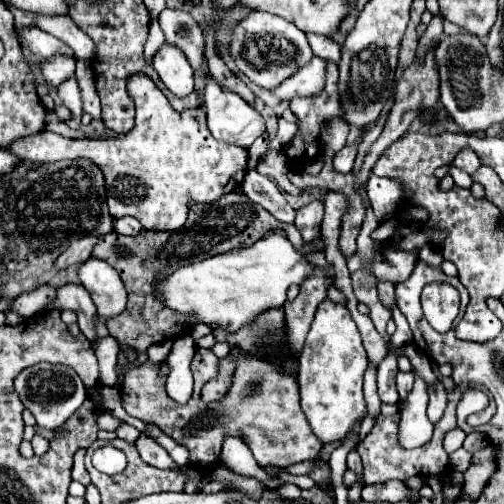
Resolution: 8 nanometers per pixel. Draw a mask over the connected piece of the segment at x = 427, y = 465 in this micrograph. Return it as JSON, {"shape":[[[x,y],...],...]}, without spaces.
{"shape":[[[454,385],[452,391],[448,391],[448,403],[444,409],[444,415],[438,423],[434,423],[434,435],[432,439],[418,447],[418,449],[404,449],[398,443],[398,421],[400,421],[400,413],[394,415],[380,415],[376,419],[374,429],[366,435],[366,439],[356,447],[362,463],[364,463],[364,485],[376,485],[376,483],[384,483],[388,479],[408,479],[408,477],[428,477],[428,475],[444,475],[448,471],[448,453],[442,447],[442,439],[444,433],[448,429],[456,427],[456,417],[454,417],[454,405],[458,405],[458,393],[462,393],[462,389],[466,389],[466,385]]]}

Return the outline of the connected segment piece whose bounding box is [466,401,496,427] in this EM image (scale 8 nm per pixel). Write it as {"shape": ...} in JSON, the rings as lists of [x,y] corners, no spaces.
{"shape":[[[490,401],[490,405],[482,411],[482,413],[476,413],[476,415],[470,415],[468,419],[466,419],[466,423],[468,425],[472,425],[472,427],[478,427],[478,425],[484,425],[484,423],[488,423],[490,419],[492,419],[494,413],[496,413],[496,405],[494,405],[494,401]]]}

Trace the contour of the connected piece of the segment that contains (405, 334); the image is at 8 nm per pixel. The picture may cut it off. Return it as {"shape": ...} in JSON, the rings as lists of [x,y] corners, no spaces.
{"shape":[[[392,307],[392,319],[396,323],[396,331],[390,337],[390,347],[392,349],[398,349],[398,347],[402,347],[402,345],[406,345],[406,343],[412,341],[412,333],[410,333],[410,327],[408,327],[406,317],[400,313],[398,307]]]}

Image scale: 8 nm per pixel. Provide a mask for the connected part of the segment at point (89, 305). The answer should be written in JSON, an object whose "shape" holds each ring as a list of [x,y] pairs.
{"shape":[[[64,285],[56,289],[56,299],[50,303],[50,309],[64,311],[70,309],[78,315],[78,327],[86,335],[88,341],[96,341],[96,307],[90,295],[82,289],[82,285]]]}

